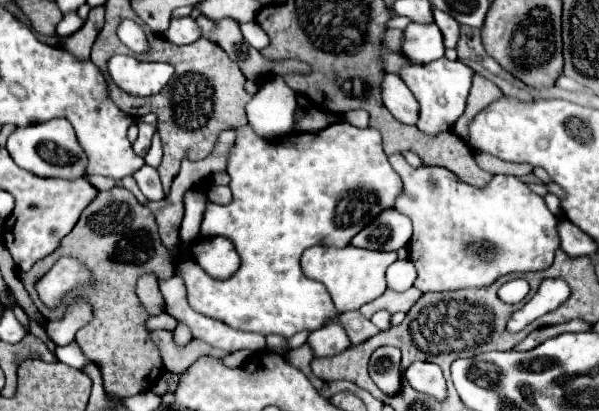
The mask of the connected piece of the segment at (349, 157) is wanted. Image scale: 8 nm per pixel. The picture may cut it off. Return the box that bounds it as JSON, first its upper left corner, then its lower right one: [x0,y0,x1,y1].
[177,122,403,338]

